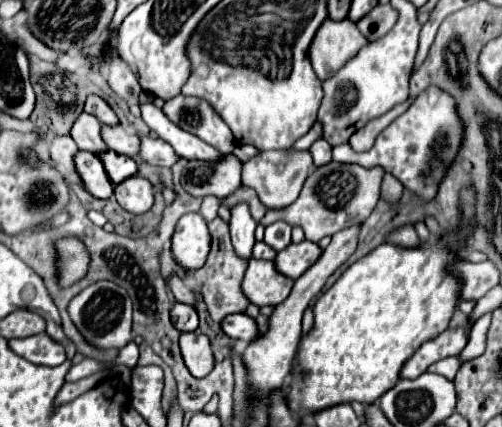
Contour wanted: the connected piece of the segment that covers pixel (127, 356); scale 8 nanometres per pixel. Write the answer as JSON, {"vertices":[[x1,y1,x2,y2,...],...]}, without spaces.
{"vertices":[[131,341,127,347,123,347,123,349,119,351,119,355,117,355,117,359,111,363,111,367,115,367,115,365,127,365,129,369,133,369,133,367,137,365,137,359,139,359,139,349,137,349,137,345]]}

